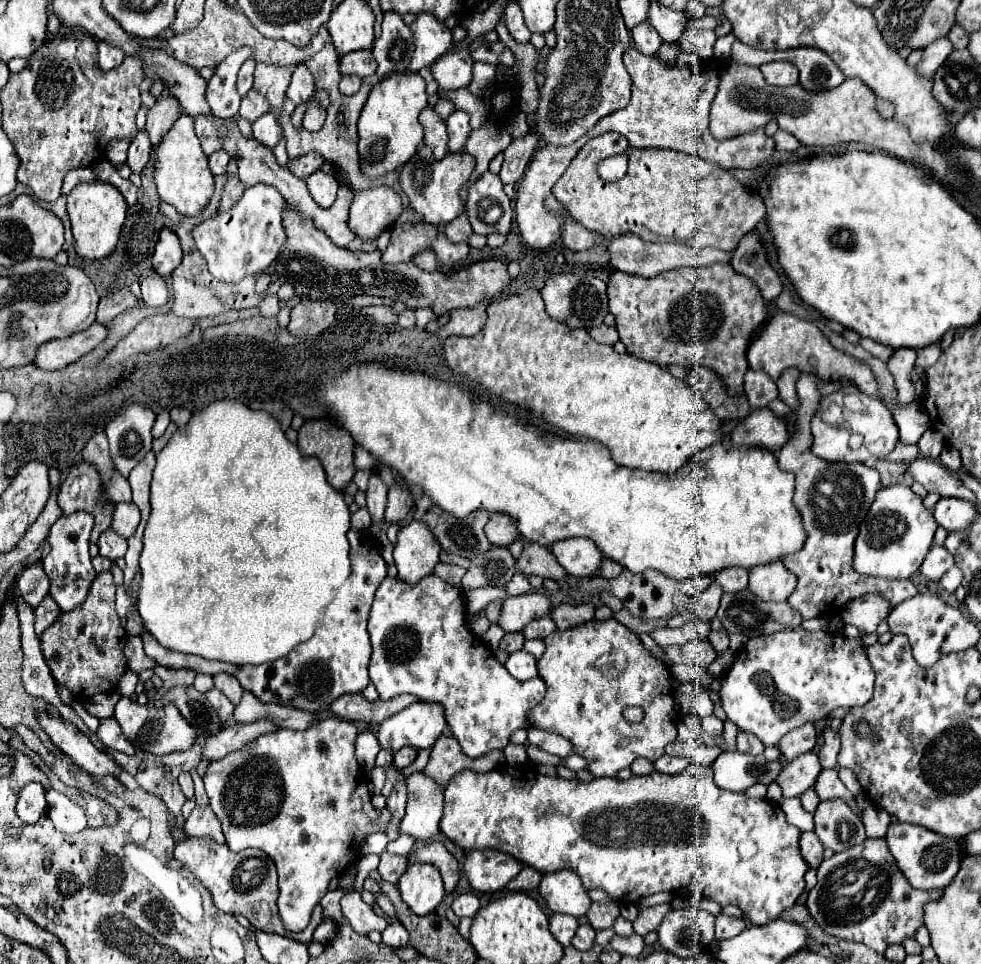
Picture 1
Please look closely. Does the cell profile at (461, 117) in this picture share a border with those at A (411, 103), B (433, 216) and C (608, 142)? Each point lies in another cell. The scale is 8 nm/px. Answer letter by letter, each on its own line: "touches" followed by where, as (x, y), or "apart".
A: apart
B: touches (455, 152)
C: apart

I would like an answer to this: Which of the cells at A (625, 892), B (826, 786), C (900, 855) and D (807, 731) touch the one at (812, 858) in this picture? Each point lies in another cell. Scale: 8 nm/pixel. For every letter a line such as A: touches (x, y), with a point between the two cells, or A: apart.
A: touches (800, 852)
B: apart
C: apart
D: apart

